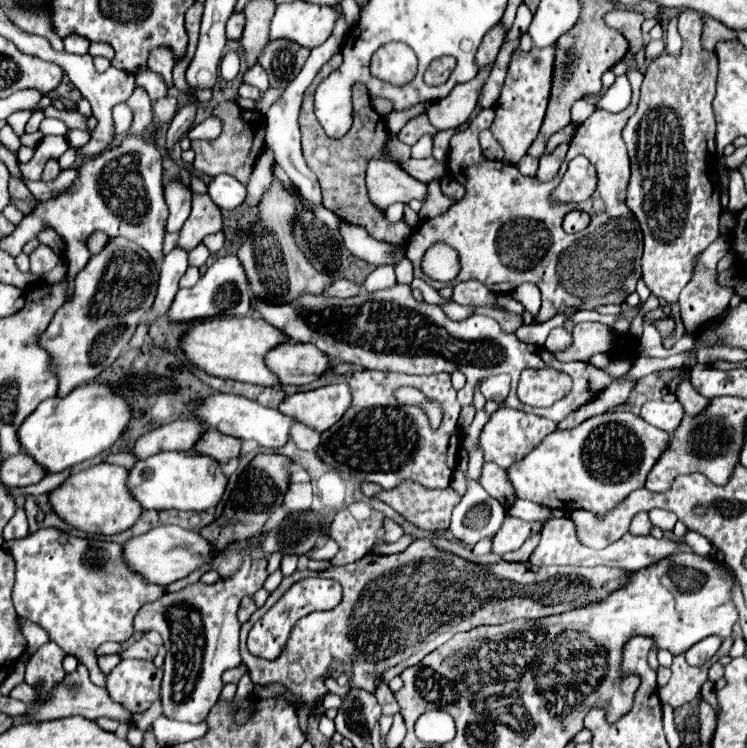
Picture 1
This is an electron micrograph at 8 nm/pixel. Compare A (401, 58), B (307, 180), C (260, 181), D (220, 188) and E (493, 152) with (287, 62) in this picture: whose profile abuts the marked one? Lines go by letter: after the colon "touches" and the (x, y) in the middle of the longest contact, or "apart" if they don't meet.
A: apart
B: touches (300, 70)
C: apart
D: apart
E: apart

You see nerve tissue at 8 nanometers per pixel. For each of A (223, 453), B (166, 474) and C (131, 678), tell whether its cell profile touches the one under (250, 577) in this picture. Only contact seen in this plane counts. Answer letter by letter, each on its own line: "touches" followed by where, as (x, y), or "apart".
A: apart
B: apart
C: touches (160, 682)

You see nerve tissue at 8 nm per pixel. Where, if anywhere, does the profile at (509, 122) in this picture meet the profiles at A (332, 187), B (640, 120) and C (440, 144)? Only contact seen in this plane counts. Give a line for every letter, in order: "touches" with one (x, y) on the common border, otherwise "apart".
A: apart
B: apart
C: apart

